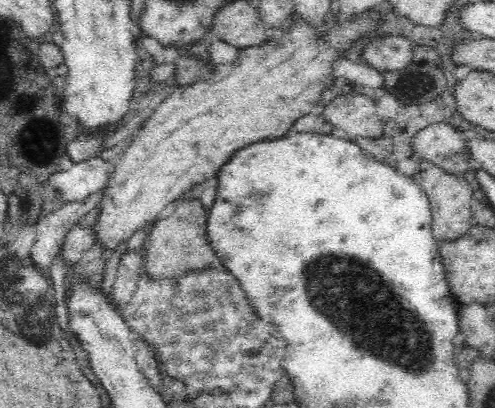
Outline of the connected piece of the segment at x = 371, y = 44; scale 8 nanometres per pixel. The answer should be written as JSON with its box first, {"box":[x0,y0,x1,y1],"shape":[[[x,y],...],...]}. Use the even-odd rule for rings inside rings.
{"box":[359,35,412,72],"shape":[[[400,35],[381,37],[380,39],[370,38],[359,48],[359,53],[367,60],[367,64],[381,72],[384,71],[399,71],[405,69],[412,62],[412,44],[410,39]]]}

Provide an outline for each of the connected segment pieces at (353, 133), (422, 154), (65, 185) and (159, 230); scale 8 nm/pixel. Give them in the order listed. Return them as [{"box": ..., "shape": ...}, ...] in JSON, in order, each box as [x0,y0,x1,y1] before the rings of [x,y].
[{"box":[322,94,383,142],"shape":[[[364,94],[338,95],[324,106],[322,114],[333,128],[346,132],[346,141],[353,142],[357,137],[376,139],[383,134],[376,98]]]},{"box":[411,123,471,175],"shape":[[[436,123],[419,130],[412,140],[411,157],[440,168],[450,162],[452,168],[460,170],[460,175],[464,174],[471,158],[461,131],[448,123]]]},{"box":[50,157,115,203],"shape":[[[98,157],[76,163],[70,170],[50,175],[50,184],[66,203],[80,202],[105,187],[115,163]]]},{"box":[145,195,216,279],"shape":[[[195,195],[192,200],[178,204],[170,216],[162,220],[156,220],[154,228],[147,230],[149,233],[146,234],[145,270],[151,279],[180,276],[181,273],[188,272],[189,269],[209,266],[216,256],[215,250],[207,237],[208,212],[208,208]]]}]

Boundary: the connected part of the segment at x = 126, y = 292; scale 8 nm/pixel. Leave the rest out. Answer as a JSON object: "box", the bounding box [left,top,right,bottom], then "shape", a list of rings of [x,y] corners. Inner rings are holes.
{"box":[110,252,142,310],"shape":[[[125,252],[121,256],[113,289],[110,292],[110,300],[121,310],[126,306],[136,290],[136,284],[140,280],[140,266],[142,266],[142,253]]]}

